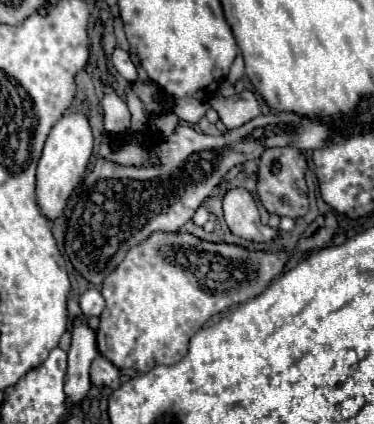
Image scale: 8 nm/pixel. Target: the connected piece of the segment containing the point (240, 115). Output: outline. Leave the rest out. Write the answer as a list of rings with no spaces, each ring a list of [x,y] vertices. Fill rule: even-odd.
[[[242,91],[240,95],[232,95],[228,99],[214,95],[210,99],[210,105],[218,111],[220,121],[226,125],[226,129],[236,129],[260,115],[260,105],[250,91]]]

